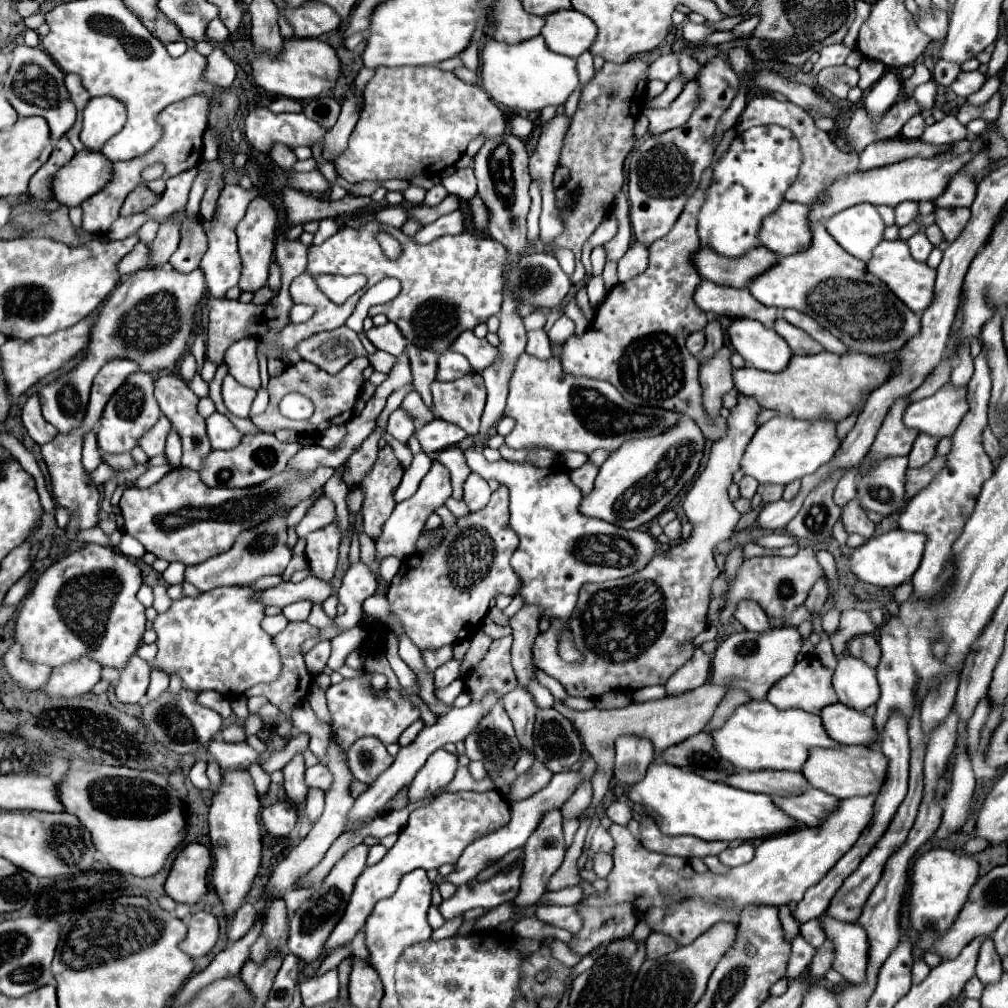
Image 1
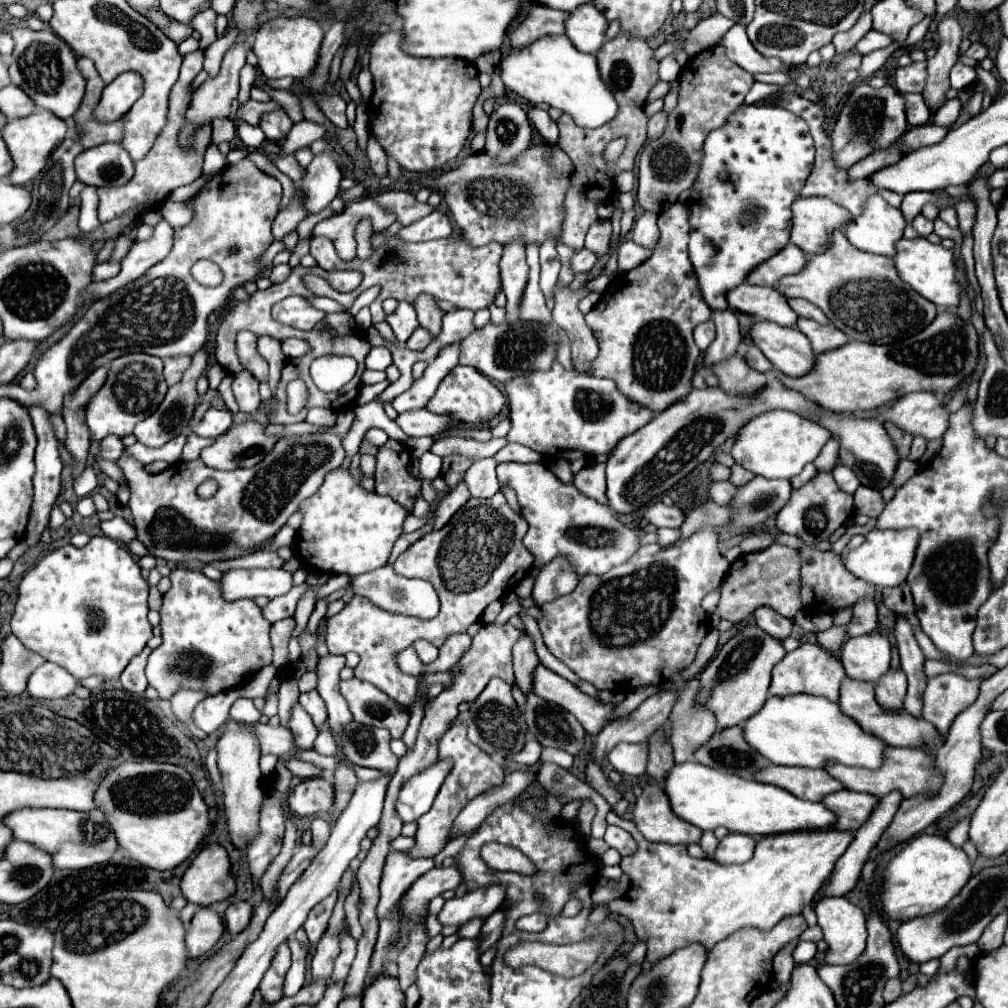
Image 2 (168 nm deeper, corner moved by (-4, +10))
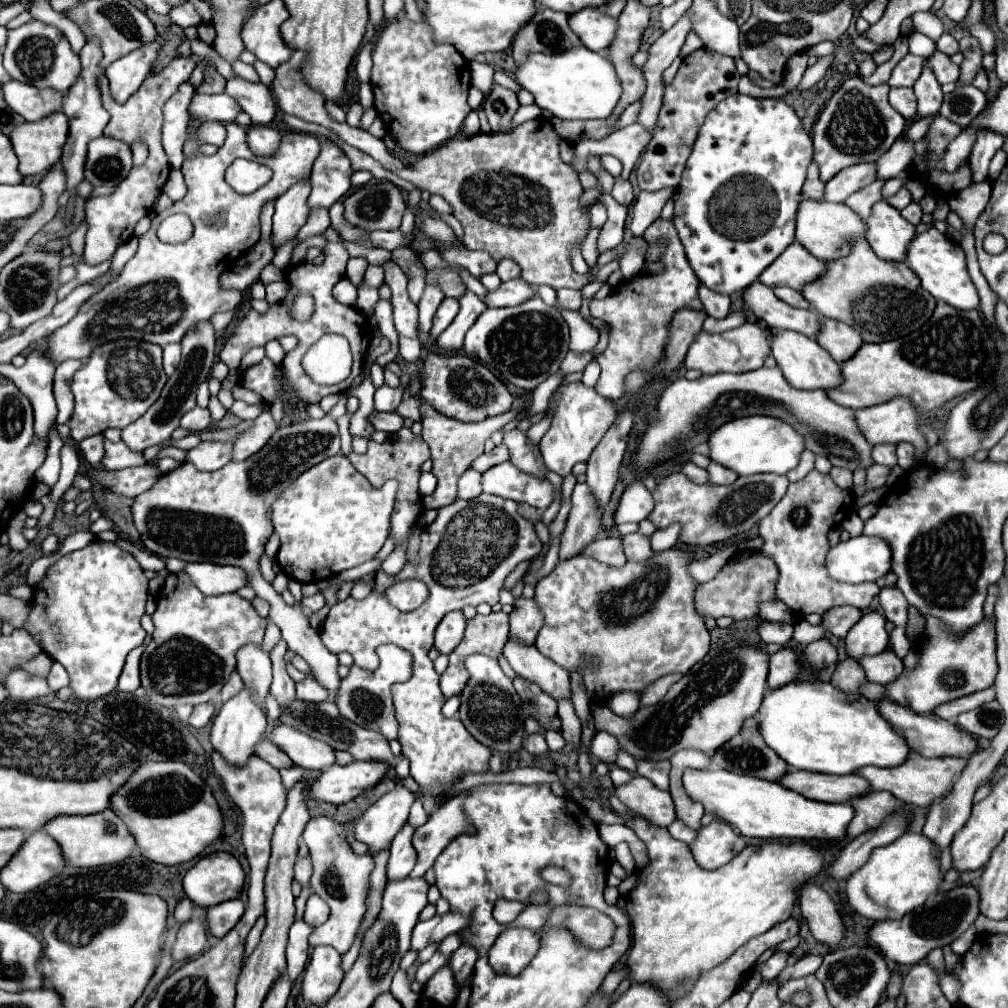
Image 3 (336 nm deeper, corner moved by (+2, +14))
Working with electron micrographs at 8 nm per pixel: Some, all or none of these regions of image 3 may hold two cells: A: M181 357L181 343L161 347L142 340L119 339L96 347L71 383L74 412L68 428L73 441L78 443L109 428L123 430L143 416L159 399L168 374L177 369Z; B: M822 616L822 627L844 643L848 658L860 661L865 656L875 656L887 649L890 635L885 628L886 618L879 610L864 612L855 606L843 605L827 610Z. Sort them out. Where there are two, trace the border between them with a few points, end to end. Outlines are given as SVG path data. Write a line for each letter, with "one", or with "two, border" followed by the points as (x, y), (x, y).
A: two, border (162, 347), (161, 364), (162, 369), (167, 374)
B: two, border (865, 612), (848, 630), (842, 641)

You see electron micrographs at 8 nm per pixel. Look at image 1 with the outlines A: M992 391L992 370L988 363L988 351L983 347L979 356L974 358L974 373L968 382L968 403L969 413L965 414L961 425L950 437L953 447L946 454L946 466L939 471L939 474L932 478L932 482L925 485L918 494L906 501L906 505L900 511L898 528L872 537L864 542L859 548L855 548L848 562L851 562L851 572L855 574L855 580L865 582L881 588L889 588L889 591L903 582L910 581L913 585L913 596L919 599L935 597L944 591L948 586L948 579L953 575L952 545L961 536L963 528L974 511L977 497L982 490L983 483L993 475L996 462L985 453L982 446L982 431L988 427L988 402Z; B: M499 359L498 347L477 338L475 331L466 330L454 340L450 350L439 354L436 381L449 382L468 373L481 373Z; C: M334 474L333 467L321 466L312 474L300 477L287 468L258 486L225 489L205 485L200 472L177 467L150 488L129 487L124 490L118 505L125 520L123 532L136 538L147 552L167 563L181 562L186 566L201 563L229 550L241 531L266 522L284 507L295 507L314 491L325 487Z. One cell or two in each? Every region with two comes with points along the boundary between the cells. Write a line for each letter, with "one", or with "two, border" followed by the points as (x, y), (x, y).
A: two, border (898, 528), (918, 531), (926, 537), (920, 563), (912, 574), (910, 581)
B: two, border (450, 349), (460, 353), (475, 371)
C: one

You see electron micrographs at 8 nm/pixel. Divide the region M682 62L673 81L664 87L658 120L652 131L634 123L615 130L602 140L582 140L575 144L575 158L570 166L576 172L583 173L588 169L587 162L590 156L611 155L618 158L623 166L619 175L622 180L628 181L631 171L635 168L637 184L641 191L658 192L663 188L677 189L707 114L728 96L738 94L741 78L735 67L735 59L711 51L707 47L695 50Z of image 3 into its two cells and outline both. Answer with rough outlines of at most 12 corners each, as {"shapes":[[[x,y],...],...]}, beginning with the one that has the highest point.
{"shapes":[[[704,47],[664,87],[635,167],[677,189],[707,114],[738,94],[735,59]],[[634,123],[602,140],[575,144],[570,166],[588,169],[590,156],[615,156],[623,166],[619,177],[628,181],[652,136]]]}

